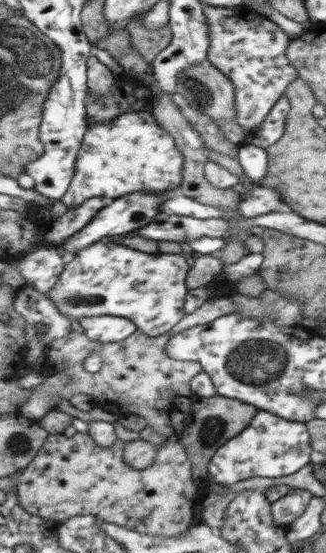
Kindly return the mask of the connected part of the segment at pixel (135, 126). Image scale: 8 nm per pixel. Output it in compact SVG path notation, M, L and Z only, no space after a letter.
M135 110L123 111L109 121L88 123L81 143L74 171L74 177L66 193L58 200L58 208L74 207L90 198L110 198L111 200L134 192L148 191L164 194L180 188L184 175L184 156L176 147L174 138L158 126L151 113L138 113Z

